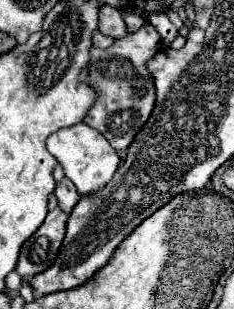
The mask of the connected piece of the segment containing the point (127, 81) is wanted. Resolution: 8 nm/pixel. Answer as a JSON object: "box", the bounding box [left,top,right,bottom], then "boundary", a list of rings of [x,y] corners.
{"box":[83,22,161,150],"boundary":[[[145,22],[137,32],[127,34],[121,40],[117,38],[105,50],[91,46],[87,84],[95,90],[97,98],[87,116],[83,118],[83,122],[99,130],[115,150],[125,150],[133,142],[135,134],[141,130],[141,126],[147,122],[153,110],[155,86],[153,86],[153,76],[149,74],[145,62],[153,58],[159,48],[161,48],[161,38],[149,22]]]}

